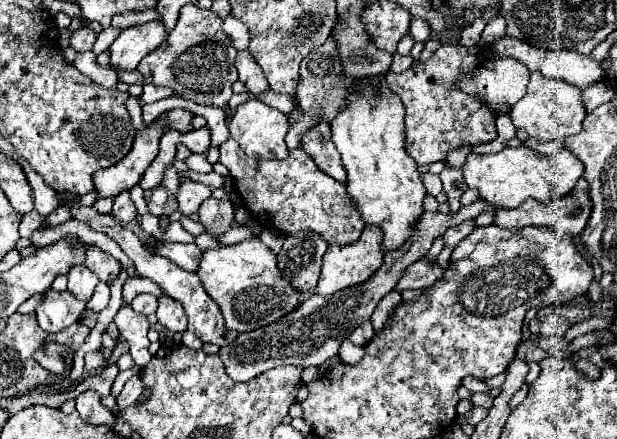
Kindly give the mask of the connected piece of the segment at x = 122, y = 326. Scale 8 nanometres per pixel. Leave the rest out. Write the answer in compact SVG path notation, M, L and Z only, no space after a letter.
M125 303L119 313L115 315L115 325L121 333L121 337L125 337L129 341L129 353L133 357L133 361L139 367L145 367L147 361L151 361L151 353L149 353L149 339L147 339L147 331L149 331L149 321L143 315L137 315L129 303Z

